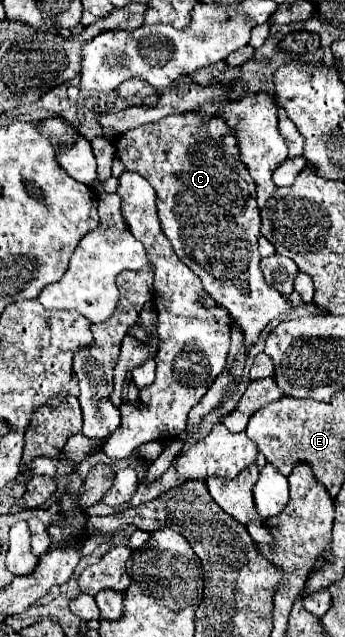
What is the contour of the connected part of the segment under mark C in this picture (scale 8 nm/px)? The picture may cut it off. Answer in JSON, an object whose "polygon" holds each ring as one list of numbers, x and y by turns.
{"polygon":[[185,112,177,116,165,116,157,122,143,124,139,128,131,128,115,140,119,150,119,160,125,170,137,172,149,180,149,184,157,192,157,210,161,220,163,234,171,240,175,254,187,264,203,282,207,294,215,298,215,302,229,310,231,318,239,324,243,334,245,352,253,348,259,340,259,332,267,326,269,320,291,314,301,306,313,306,315,314,329,314,323,306,317,304,293,304,287,296,281,296,277,290,265,284,263,274,259,270,259,250,257,240,261,236,261,216,257,208,257,186,249,174,249,168,243,164,237,138,229,130,227,120,217,114,203,112]]}

